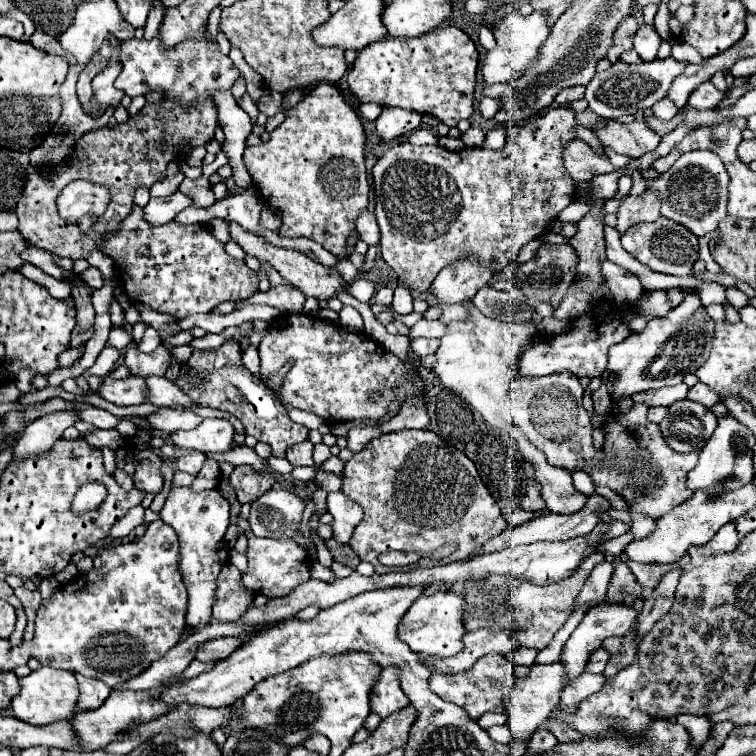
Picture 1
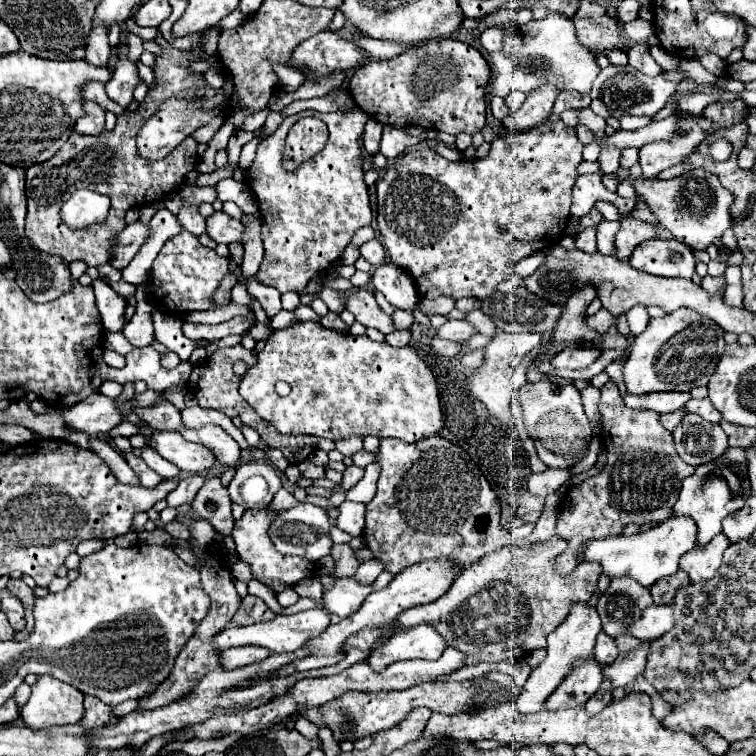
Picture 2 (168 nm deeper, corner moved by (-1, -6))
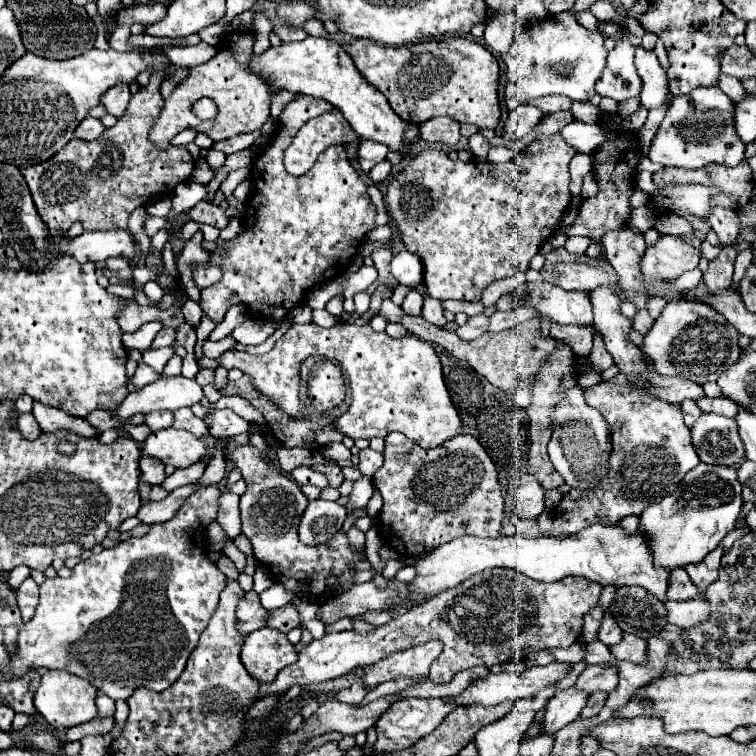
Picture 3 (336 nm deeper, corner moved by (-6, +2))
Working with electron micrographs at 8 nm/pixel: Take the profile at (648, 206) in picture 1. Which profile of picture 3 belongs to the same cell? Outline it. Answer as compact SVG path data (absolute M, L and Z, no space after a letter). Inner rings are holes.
M622 228L614 232L606 232L602 236L602 246L604 246L606 260L618 272L626 300L634 302L638 310L646 308L648 296L642 292L642 284L640 284L640 278L642 278L640 258L642 258L642 252L646 250L644 236L636 230Z

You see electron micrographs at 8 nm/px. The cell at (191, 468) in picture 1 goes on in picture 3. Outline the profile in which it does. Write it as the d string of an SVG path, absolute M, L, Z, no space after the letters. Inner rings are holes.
M186 484L182 488L176 488L174 492L168 494L166 500L162 500L162 502L150 502L150 504L142 506L136 516L144 524L162 524L162 522L168 522L180 510L180 506L188 500L188 496L196 488L198 488L196 484Z

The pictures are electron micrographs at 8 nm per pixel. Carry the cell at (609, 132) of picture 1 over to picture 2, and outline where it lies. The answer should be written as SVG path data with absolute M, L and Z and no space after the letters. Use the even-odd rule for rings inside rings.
M689 118L689 132L681 126L681 136L673 140L659 140L639 148L639 162L643 168L643 178L655 178L661 170L667 170L685 158L689 158L697 146L707 138L707 132L701 132L701 126Z

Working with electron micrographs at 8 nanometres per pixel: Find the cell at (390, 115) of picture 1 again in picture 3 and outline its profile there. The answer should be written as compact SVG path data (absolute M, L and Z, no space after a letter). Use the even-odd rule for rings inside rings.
M362 140L360 144L360 150L358 150L358 162L360 162L360 168L364 172L370 172L374 164L378 164L380 160L386 158L388 154L388 146L386 144L378 144L374 140Z

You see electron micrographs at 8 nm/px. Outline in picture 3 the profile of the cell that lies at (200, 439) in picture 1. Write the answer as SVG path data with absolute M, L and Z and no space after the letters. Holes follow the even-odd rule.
M162 428L152 432L146 438L142 452L176 468L192 466L200 460L206 460L210 454L204 438L176 428Z

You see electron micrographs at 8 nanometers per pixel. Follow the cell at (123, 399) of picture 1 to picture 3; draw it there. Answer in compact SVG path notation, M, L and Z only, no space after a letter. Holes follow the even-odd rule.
M178 408L178 410L174 410L172 414L174 414L174 428L188 430L188 432L192 432L194 436L204 436L204 434L208 434L208 432L206 432L206 424L204 424L200 418L196 418L190 408Z

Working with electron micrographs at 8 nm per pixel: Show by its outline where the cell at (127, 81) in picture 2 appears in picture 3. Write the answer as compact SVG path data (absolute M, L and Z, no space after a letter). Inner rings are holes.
M120 82L120 84L112 86L112 88L102 96L100 104L106 106L108 114L114 114L116 118L120 118L120 116L126 112L128 100L130 100L130 88L128 88L128 84Z

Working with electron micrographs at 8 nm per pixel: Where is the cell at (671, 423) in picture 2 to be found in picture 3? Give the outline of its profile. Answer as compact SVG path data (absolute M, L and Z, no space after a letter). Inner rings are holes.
M684 400L680 404L682 408L682 414L684 414L684 424L690 428L694 424L694 420L700 416L700 408L694 404L694 400Z

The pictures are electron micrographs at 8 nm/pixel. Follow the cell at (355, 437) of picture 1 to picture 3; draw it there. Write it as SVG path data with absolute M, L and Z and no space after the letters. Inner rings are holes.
M366 448L366 450L360 450L360 462L358 462L358 470L366 476L372 476L384 462L384 456L372 448Z

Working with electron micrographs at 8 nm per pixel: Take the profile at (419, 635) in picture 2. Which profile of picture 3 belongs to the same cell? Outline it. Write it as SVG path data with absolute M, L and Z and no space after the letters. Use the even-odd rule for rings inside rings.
M428 640L424 644L392 652L386 658L378 660L366 670L366 684L378 686L380 682L394 680L398 676L420 676L428 674L428 668L434 658L438 658L442 652L442 644L438 640Z

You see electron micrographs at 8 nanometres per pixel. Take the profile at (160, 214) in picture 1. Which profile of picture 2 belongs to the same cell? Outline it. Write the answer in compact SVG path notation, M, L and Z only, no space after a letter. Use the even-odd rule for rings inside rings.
M139 220L125 226L121 230L121 236L117 236L117 248L113 248L111 266L117 270L123 270L133 260L133 256L145 242L147 234L149 234L149 226L143 226Z

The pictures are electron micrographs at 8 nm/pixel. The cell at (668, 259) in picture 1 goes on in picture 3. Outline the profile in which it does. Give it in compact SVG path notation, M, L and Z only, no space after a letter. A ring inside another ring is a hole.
M660 236L656 244L648 246L640 268L646 278L664 278L674 280L686 270L694 270L700 262L700 252L692 242L682 236Z

